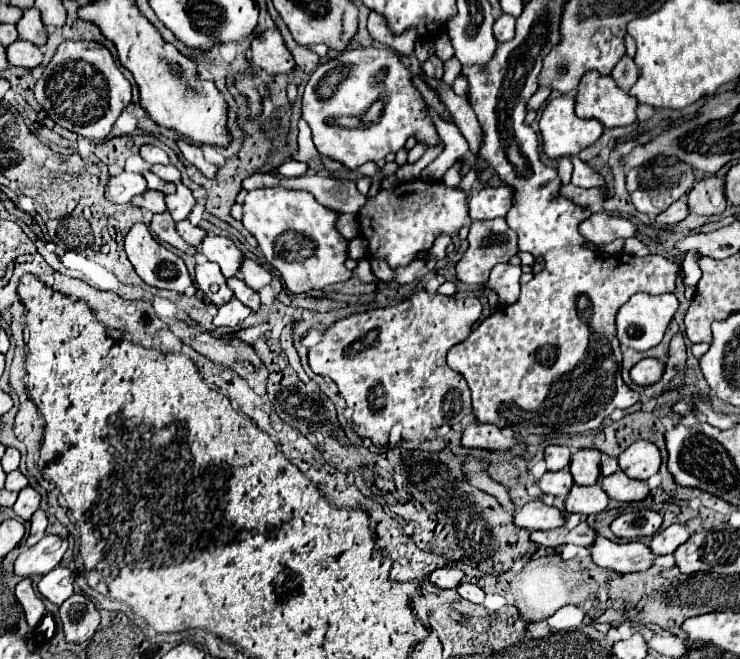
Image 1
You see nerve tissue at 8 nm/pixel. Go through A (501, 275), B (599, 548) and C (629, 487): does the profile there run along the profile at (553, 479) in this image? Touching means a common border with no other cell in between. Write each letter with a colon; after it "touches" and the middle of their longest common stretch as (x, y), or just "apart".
A: apart
B: apart
C: apart

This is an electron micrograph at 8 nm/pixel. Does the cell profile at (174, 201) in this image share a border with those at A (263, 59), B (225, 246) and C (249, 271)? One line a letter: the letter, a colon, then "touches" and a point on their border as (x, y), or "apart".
A: apart
B: apart
C: apart

